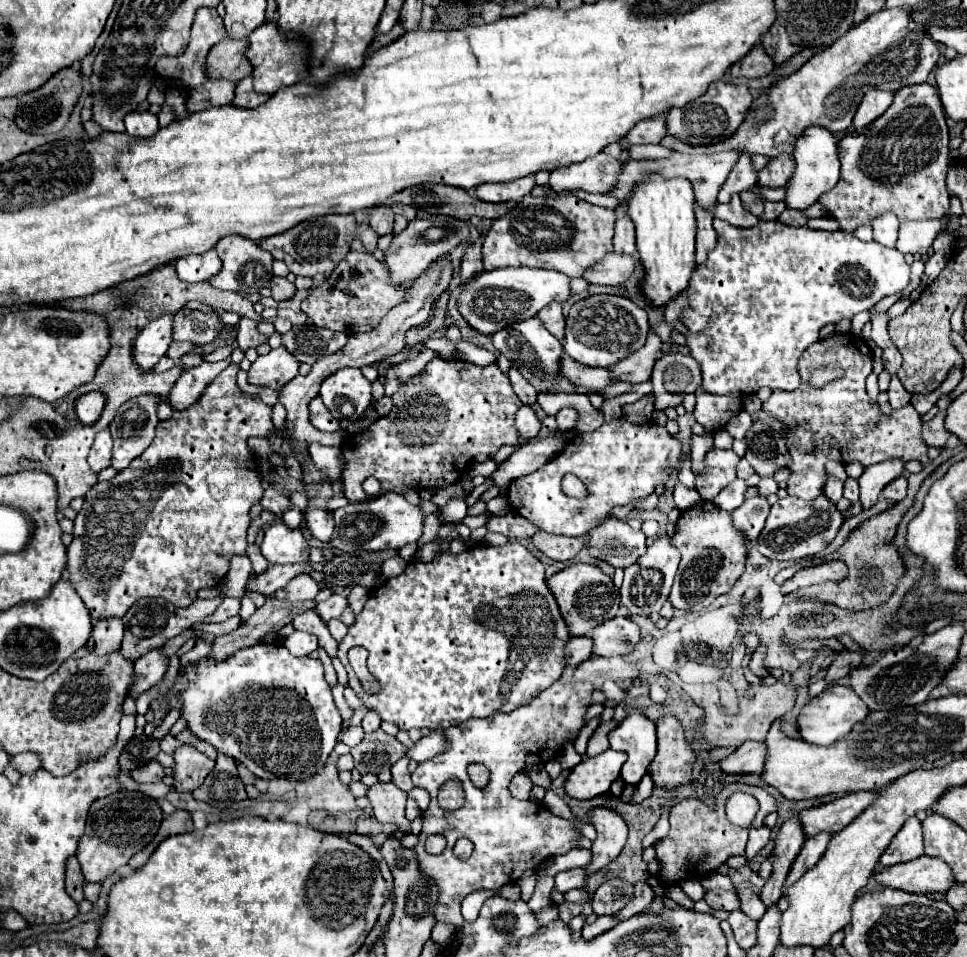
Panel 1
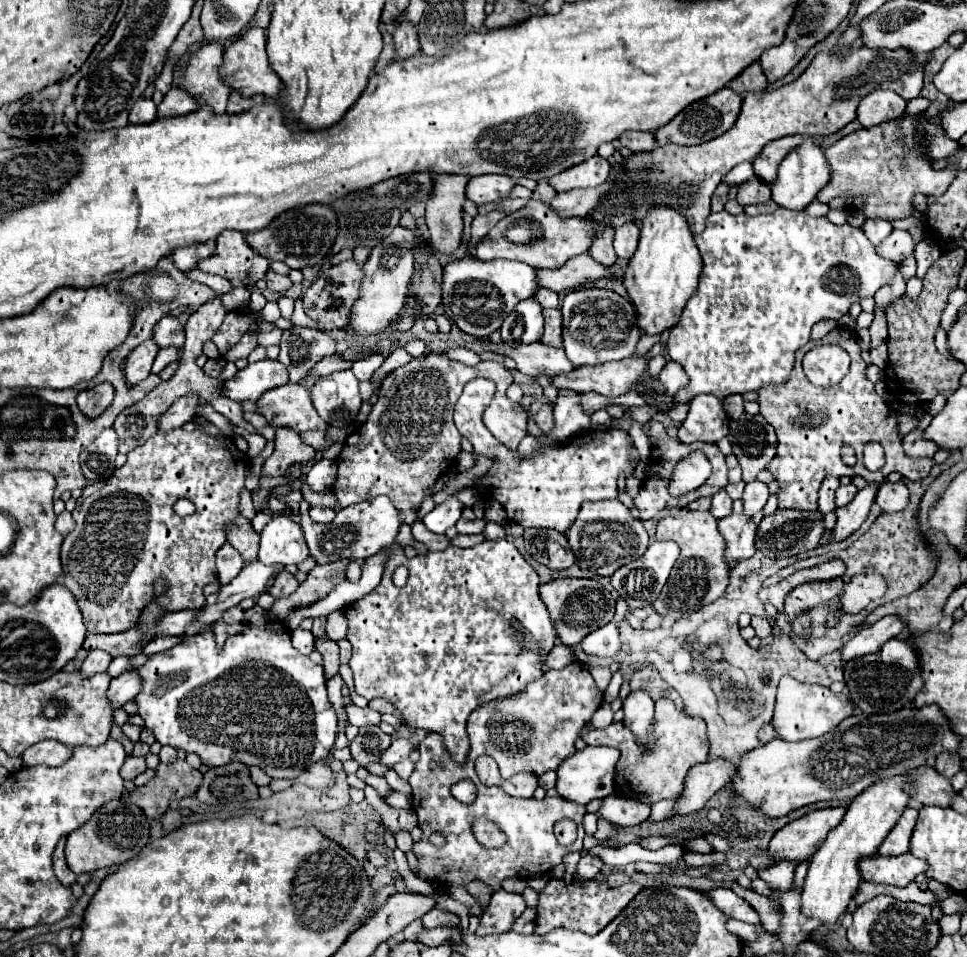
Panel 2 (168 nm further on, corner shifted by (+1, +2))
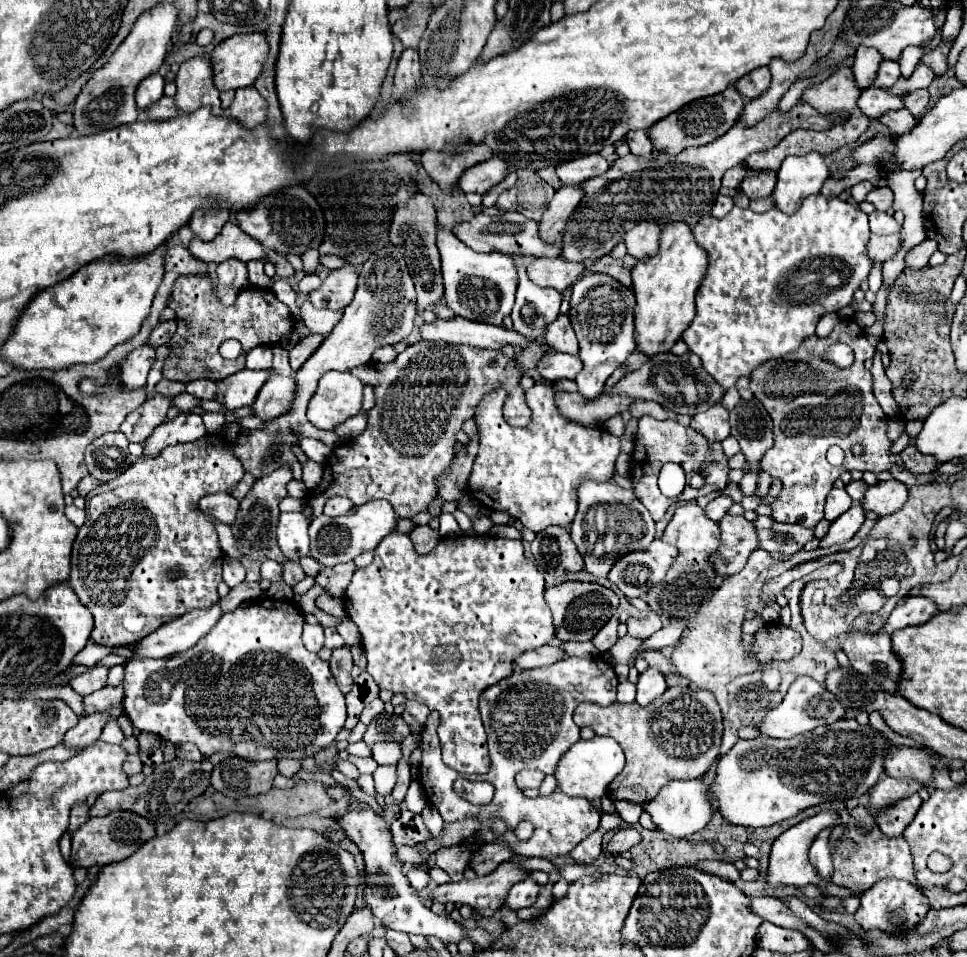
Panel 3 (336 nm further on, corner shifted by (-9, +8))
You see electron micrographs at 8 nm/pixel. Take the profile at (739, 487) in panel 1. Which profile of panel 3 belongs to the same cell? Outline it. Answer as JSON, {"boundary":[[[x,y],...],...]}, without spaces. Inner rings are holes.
{"boundary":[[[718,496],[716,500],[712,500],[706,508],[704,508],[704,512],[706,512],[706,516],[708,518],[712,518],[712,520],[720,520],[728,510],[730,510],[730,506],[732,506],[734,502],[732,502],[732,498],[728,498],[728,496]]]}

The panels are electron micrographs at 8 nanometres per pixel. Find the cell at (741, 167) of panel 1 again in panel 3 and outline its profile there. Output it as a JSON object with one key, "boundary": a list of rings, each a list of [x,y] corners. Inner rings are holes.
{"boundary":[[[718,196],[716,204],[714,204],[714,208],[712,208],[712,216],[722,218],[722,216],[726,216],[732,208],[734,208],[734,198],[730,198],[730,196]]]}

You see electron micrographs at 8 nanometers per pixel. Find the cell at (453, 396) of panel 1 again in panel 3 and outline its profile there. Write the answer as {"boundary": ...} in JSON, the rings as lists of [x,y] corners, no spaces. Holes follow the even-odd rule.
{"boundary":[[[428,340],[416,342],[408,346],[398,358],[390,364],[364,364],[352,370],[364,384],[372,384],[376,392],[376,406],[368,414],[366,430],[340,448],[332,452],[328,458],[324,478],[320,486],[308,492],[308,504],[314,510],[314,516],[322,514],[324,504],[332,496],[346,496],[356,506],[366,504],[376,498],[388,500],[396,508],[398,518],[414,518],[418,512],[424,512],[430,502],[438,496],[440,476],[448,470],[454,458],[456,432],[470,418],[470,392],[486,392],[488,388],[500,384],[506,386],[508,397],[503,407],[503,414],[508,424],[516,428],[524,428],[530,424],[530,408],[524,400],[524,390],[520,386],[522,371],[513,360],[508,360],[500,350],[480,350],[470,346],[454,346],[454,344],[432,344]]]}

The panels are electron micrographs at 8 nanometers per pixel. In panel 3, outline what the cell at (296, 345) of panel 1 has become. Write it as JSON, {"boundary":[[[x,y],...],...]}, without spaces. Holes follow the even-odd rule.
{"boundary":[[[308,334],[308,336],[302,336],[300,342],[290,350],[290,366],[292,366],[292,372],[296,374],[300,370],[300,366],[316,352],[316,348],[322,344],[324,336],[320,334]]]}

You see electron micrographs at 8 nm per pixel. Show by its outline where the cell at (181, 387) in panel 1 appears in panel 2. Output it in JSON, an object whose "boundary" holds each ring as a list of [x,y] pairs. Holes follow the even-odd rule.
{"boundary":[[[194,394],[184,396],[172,404],[160,418],[158,418],[158,432],[170,432],[174,428],[182,428],[186,422],[194,418],[194,410],[198,406],[198,398]]]}

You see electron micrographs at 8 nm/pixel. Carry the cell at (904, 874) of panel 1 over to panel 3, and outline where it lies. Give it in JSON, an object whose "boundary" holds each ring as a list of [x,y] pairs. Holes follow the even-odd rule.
{"boundary":[[[856,806],[854,810],[850,810],[850,822],[846,824],[846,830],[842,836],[848,836],[854,842],[858,842],[858,848],[850,854],[848,862],[840,858],[836,852],[832,854],[834,856],[834,874],[832,874],[834,884],[846,886],[854,890],[856,894],[872,888],[872,884],[876,884],[878,880],[890,880],[890,878],[900,878],[916,886],[916,870],[914,870],[914,860],[912,860],[908,842],[904,838],[886,838],[876,826],[876,820],[868,816],[868,810],[864,806]]]}

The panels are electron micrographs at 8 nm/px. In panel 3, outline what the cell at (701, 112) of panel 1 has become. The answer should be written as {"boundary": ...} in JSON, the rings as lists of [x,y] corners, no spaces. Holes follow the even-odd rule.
{"boundary":[[[728,86],[720,94],[694,100],[694,102],[682,106],[678,112],[666,116],[664,120],[660,120],[658,124],[654,124],[648,130],[648,136],[654,144],[654,148],[660,152],[666,152],[666,154],[678,154],[682,148],[688,148],[688,146],[702,146],[702,144],[708,144],[708,142],[720,138],[722,134],[726,134],[734,126],[734,122],[742,116],[744,104],[746,102],[740,96],[740,92],[734,86]]]}

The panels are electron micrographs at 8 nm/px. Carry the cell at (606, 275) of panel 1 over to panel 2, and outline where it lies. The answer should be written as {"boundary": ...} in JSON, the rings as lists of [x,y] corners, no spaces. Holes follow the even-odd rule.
{"boundary":[[[580,254],[570,258],[562,268],[556,270],[538,270],[538,286],[554,290],[556,294],[562,290],[572,290],[576,286],[584,286],[604,278],[610,268],[598,264],[590,254]]]}

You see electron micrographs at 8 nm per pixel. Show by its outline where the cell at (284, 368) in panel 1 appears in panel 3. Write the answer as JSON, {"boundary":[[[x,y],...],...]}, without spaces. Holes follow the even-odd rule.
{"boundary":[[[240,370],[218,382],[218,402],[224,408],[236,410],[242,406],[252,406],[260,388],[266,384],[274,370]]]}

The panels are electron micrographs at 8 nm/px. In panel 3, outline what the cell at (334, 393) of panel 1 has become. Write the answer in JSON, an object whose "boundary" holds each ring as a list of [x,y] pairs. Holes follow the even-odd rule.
{"boundary":[[[328,372],[308,404],[308,420],[320,430],[332,430],[362,410],[364,384],[352,372]]]}

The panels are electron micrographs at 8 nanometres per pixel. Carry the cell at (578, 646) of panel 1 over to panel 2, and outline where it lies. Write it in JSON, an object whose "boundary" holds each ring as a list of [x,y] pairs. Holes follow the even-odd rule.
{"boundary":[[[554,644],[554,648],[550,650],[550,654],[546,654],[546,658],[544,658],[544,666],[546,668],[556,668],[556,670],[560,670],[560,668],[564,668],[564,666],[568,666],[570,662],[574,662],[572,660],[572,648],[568,648],[568,646],[562,646],[562,644]]]}

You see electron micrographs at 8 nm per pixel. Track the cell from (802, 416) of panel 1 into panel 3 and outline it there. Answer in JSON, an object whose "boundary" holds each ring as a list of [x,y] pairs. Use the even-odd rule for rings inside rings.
{"boundary":[[[846,318],[840,320],[826,338],[806,338],[796,352],[790,352],[780,360],[770,360],[752,372],[750,390],[774,420],[776,440],[762,458],[762,470],[782,480],[782,492],[772,504],[774,520],[814,528],[824,518],[826,496],[842,472],[832,470],[830,462],[826,460],[826,452],[834,444],[844,450],[848,470],[870,470],[878,474],[896,464],[896,456],[890,454],[892,440],[886,434],[890,418],[874,398],[872,374],[864,368],[864,362],[872,358],[874,352],[876,348],[868,344],[866,332],[852,318]],[[838,340],[846,342],[856,356],[854,364],[846,370],[838,370],[822,358],[822,342]],[[854,442],[864,444],[864,454],[860,458],[854,458],[850,452]]]}

